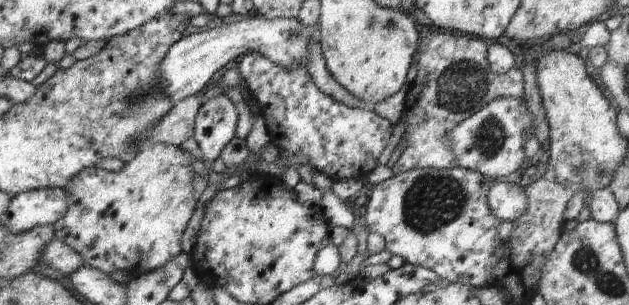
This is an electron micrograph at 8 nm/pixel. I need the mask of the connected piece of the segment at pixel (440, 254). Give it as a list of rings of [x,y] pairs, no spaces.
[[[458,166],[449,169],[414,169],[397,175],[393,174],[388,180],[373,185],[372,195],[369,197],[367,211],[365,213],[365,224],[368,232],[382,236],[385,240],[385,250],[388,250],[393,255],[400,256],[404,263],[433,270],[440,278],[446,278],[451,283],[460,283],[474,287],[475,289],[490,286],[488,283],[494,278],[493,268],[501,259],[501,248],[503,245],[503,240],[498,235],[498,226],[502,224],[503,220],[494,216],[487,201],[487,192],[494,183],[494,181],[490,180],[489,176]]]

